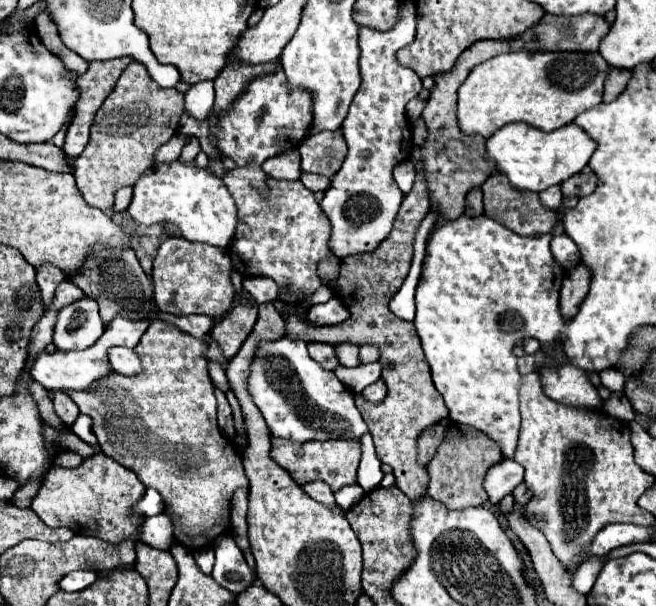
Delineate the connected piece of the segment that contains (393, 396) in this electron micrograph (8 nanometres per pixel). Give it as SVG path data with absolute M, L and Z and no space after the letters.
M418 150L412 154L412 162L416 166L416 182L414 182L410 194L402 200L400 212L394 220L394 228L388 234L388 238L372 254L356 254L352 258L342 260L340 278L336 280L338 296L342 296L342 300L352 312L352 316L338 326L324 326L324 328L308 326L302 318L290 316L286 320L286 336L302 338L304 342L326 342L326 344L352 342L358 346L364 346L364 344L380 346L380 350L382 350L380 362L384 362L382 378L388 386L388 394L378 404L367 403L365 399L361 399L360 394L357 394L355 404L362 414L364 422L370 428L380 462L392 466L396 486L412 502L418 502L420 498L424 498L430 478L428 478L426 468L416 462L416 440L418 440L420 430L436 424L442 418L448 418L448 408L446 408L440 392L432 384L430 366L426 362L426 356L424 356L424 350L422 350L422 344L420 344L414 324L400 320L388 308L390 298L398 292L398 288L402 286L402 282L410 270L410 262L412 262L412 254L414 254L414 250L412 250L414 234L430 208L430 192L428 192L428 186L424 180L422 156Z

